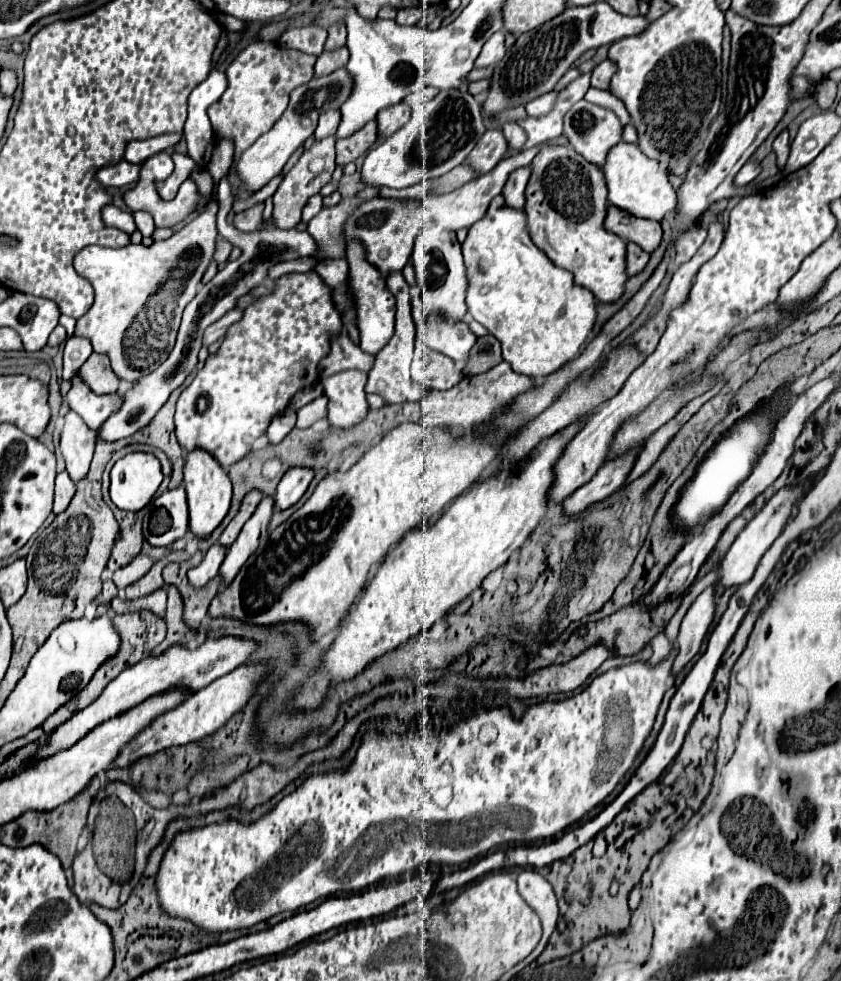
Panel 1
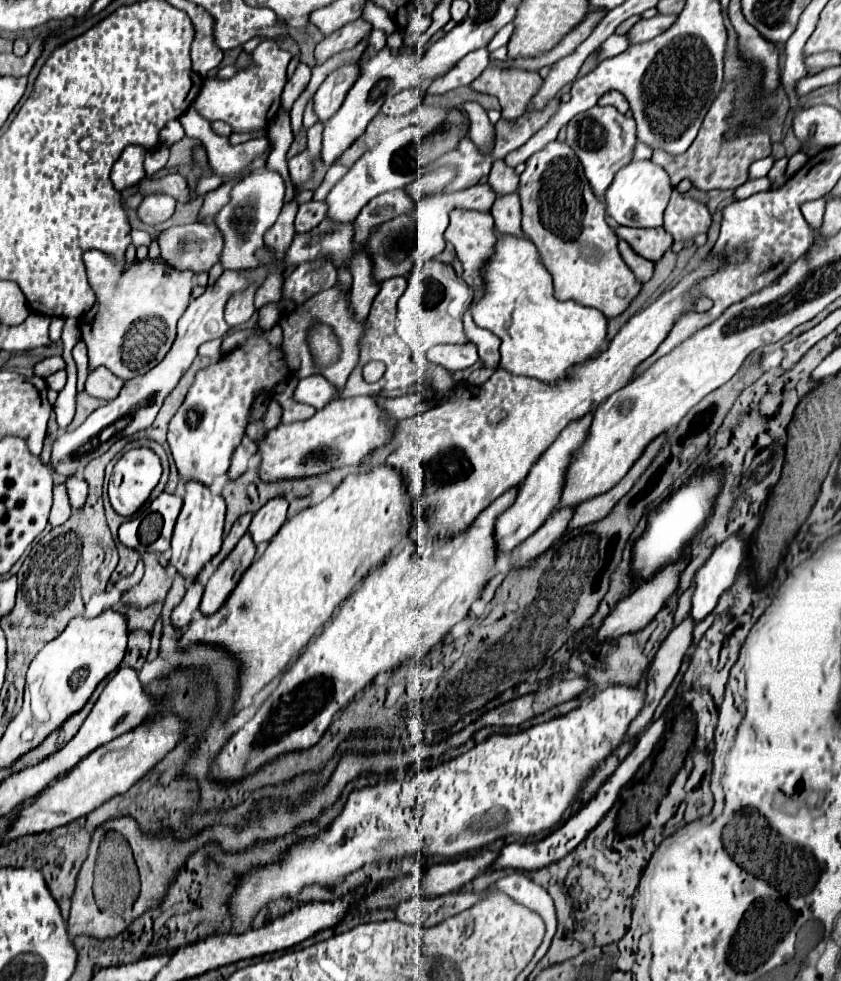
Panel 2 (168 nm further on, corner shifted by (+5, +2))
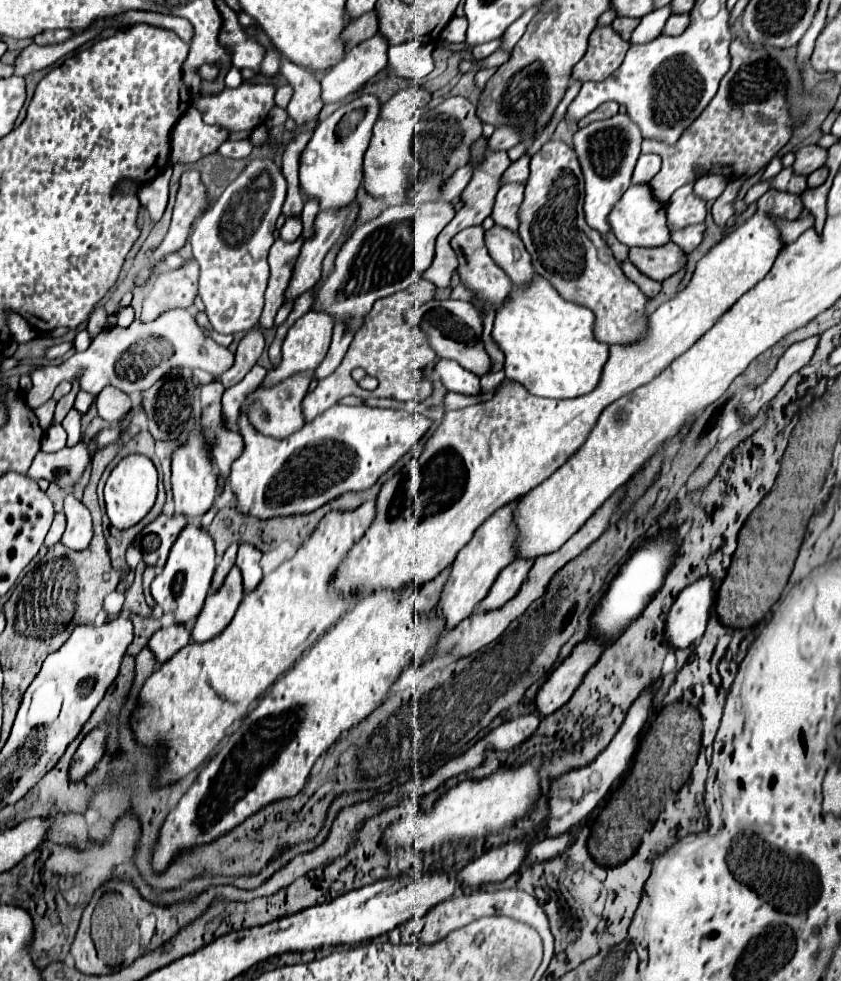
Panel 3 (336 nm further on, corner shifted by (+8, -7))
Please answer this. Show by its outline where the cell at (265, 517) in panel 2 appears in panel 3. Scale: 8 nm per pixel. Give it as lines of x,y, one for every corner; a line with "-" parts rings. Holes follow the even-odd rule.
241,543
239,553
237,553
237,567
243,573
243,587
245,591
251,591
253,587
257,587
257,583
261,581
261,551
257,547
253,547
251,543

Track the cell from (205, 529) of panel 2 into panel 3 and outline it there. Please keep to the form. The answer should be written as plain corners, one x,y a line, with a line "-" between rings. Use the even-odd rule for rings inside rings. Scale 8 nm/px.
187,523
185,529
179,533
175,545
171,547
163,573
157,575
155,581
151,583
151,593
153,593
155,601
163,607
163,611
175,611
177,623
189,623
199,615
199,611
203,607
203,601
209,593
213,571
215,571
213,537
209,535
209,531
205,527

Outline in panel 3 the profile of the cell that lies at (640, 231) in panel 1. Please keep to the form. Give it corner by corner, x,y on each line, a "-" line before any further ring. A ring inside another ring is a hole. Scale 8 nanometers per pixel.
669,241
661,247
633,247
629,249
629,261
647,277
663,281
681,267
681,249

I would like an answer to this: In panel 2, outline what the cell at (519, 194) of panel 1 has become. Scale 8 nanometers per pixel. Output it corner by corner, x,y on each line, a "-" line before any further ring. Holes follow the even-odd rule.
508,194
496,198
492,206
492,216
494,216
494,230
498,234
510,234
510,236
524,236
520,228
520,198
518,194

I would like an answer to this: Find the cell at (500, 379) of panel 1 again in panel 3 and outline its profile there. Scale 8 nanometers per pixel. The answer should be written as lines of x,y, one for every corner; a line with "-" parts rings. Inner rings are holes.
769,189
759,201
757,201
757,213
737,227
729,237
721,239
715,247
707,251
707,255
697,263
693,277
689,285
679,291
673,299
665,301
661,307
655,309
647,319
647,331
641,335
641,339
627,343
627,345
613,345
611,355
603,367
603,375
597,383
597,387
575,399
543,399
533,397
521,383
513,379
503,379
503,383
497,387
493,399
471,405
457,411
447,411
441,425
433,431
433,435
425,441
423,449
419,445
413,449
415,459
403,467
399,473
395,473
389,481
383,483
379,497
377,497
377,517
369,531
353,545
349,555
345,557
335,587
339,591
361,591
365,595
367,591
379,589
379,587
403,587
409,583
427,583
429,579
437,577
449,563
453,563
457,551
469,543
475,529
499,507
507,505
513,499
523,497
529,493
537,483
545,481
565,459
569,459
587,439
591,429
595,427
601,411
617,401
619,397
631,393
633,389
649,383
649,379
655,379
673,359
677,359
681,353
685,353
719,317
725,313
745,291
755,287
773,267
779,251
781,251
781,237
777,227
773,225
775,217
785,219
797,219
797,215
803,209
801,197
777,189
-
419,465
419,487
415,491
415,477
411,477
411,467

